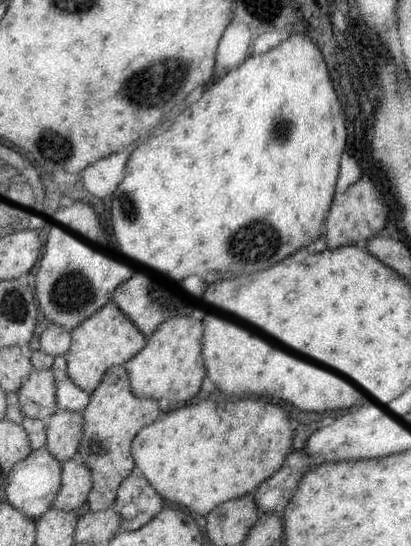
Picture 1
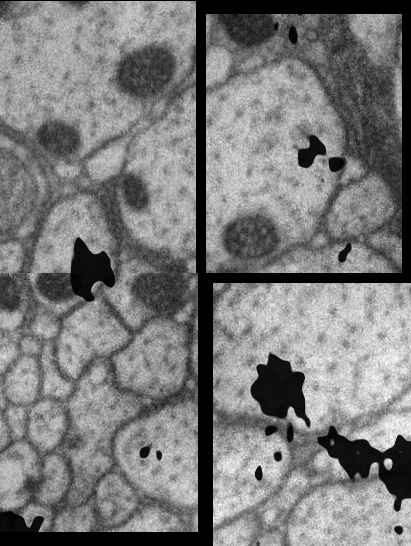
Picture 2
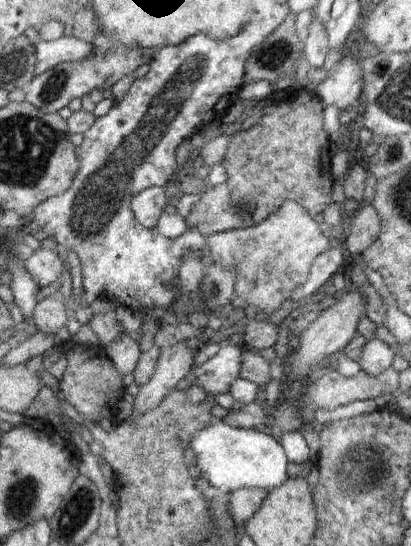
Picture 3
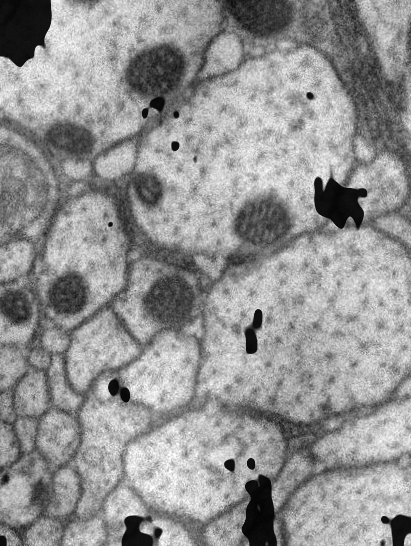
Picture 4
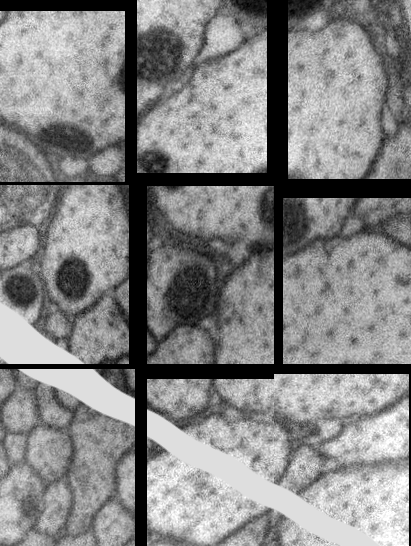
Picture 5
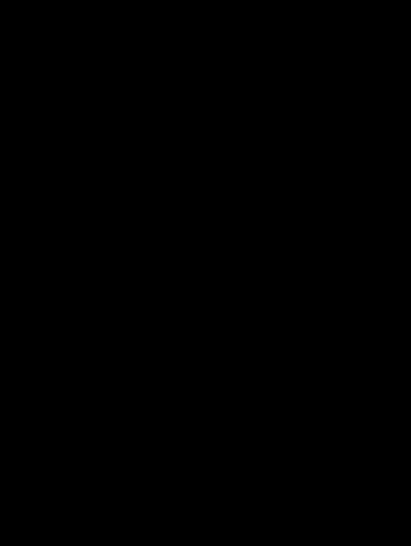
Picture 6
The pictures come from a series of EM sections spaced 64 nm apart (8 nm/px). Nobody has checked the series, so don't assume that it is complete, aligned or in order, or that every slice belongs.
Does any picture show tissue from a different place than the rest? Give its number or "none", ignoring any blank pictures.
3

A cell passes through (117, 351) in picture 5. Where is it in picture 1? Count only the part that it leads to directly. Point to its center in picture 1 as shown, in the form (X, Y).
(106, 341)

